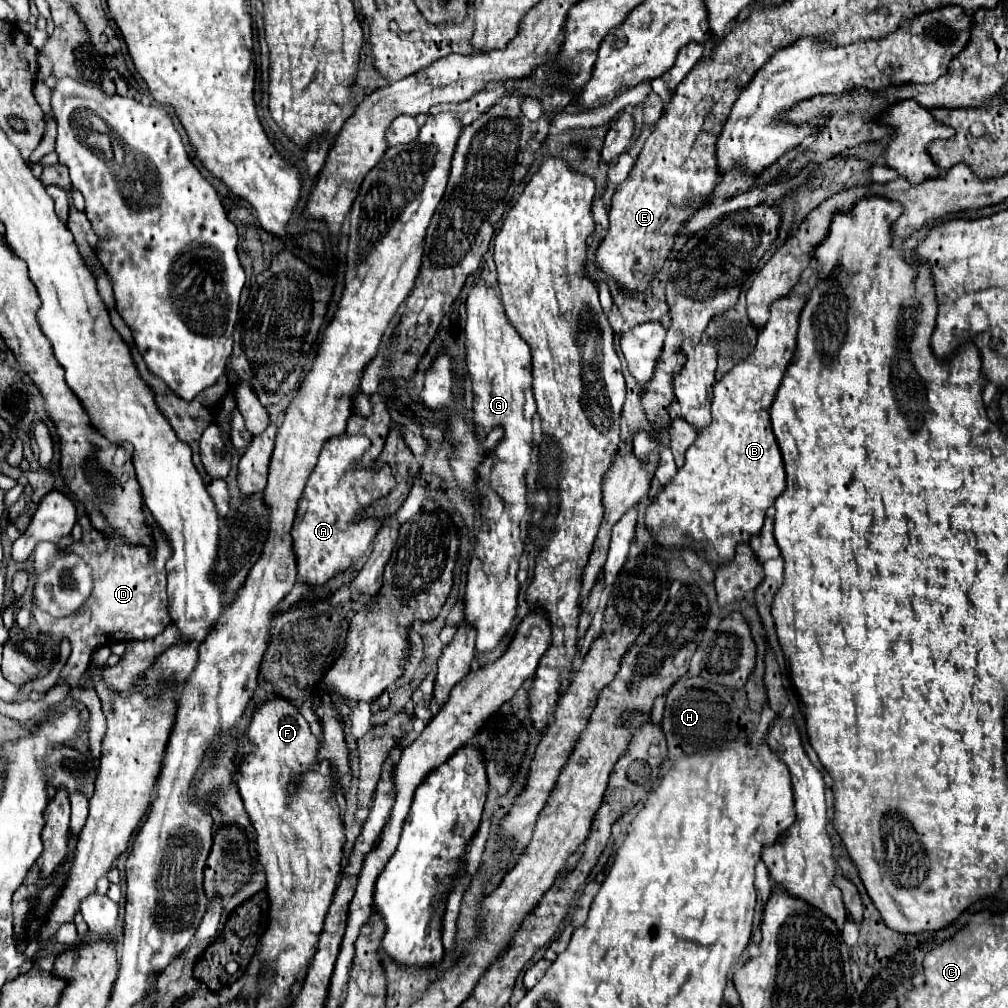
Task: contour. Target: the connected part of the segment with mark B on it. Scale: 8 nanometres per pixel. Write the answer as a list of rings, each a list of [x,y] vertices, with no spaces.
[[[790,292],[784,298],[778,298],[770,306],[770,320],[758,334],[758,344],[752,354],[736,364],[728,374],[722,376],[712,388],[712,422],[708,428],[698,432],[696,442],[686,450],[686,464],[678,470],[676,478],[664,486],[652,506],[646,510],[646,526],[648,530],[664,544],[672,546],[672,542],[682,542],[688,548],[688,540],[702,542],[704,558],[716,560],[718,564],[734,558],[734,548],[740,542],[748,542],[752,534],[758,534],[764,524],[766,510],[774,504],[774,500],[786,488],[786,472],[782,454],[772,434],[770,424],[770,406],[774,402],[778,384],[794,356],[796,348],[796,330],[800,310],[808,296]]]

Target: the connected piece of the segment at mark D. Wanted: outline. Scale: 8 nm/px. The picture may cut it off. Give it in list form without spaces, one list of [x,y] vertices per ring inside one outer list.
[[[144,506],[146,524],[152,528],[154,536],[154,556],[146,546],[134,546],[124,540],[110,540],[100,530],[92,528],[86,514],[78,520],[82,526],[82,540],[68,546],[66,552],[80,554],[84,562],[88,562],[92,576],[94,576],[94,590],[92,598],[84,604],[84,610],[80,614],[72,614],[68,618],[52,618],[48,614],[40,614],[38,606],[32,602],[34,620],[40,626],[40,632],[50,636],[54,642],[54,648],[59,650],[62,639],[68,638],[72,652],[60,670],[60,676],[56,684],[68,684],[70,692],[74,686],[78,686],[80,678],[88,670],[90,658],[96,652],[96,646],[110,646],[114,642],[132,642],[132,640],[152,640],[156,634],[162,634],[164,628],[170,624],[168,618],[168,598],[164,594],[166,586],[166,560],[172,550],[168,550],[168,542],[164,542],[164,534],[160,534],[160,528],[156,526],[156,520],[152,514],[148,514],[148,508]]]

